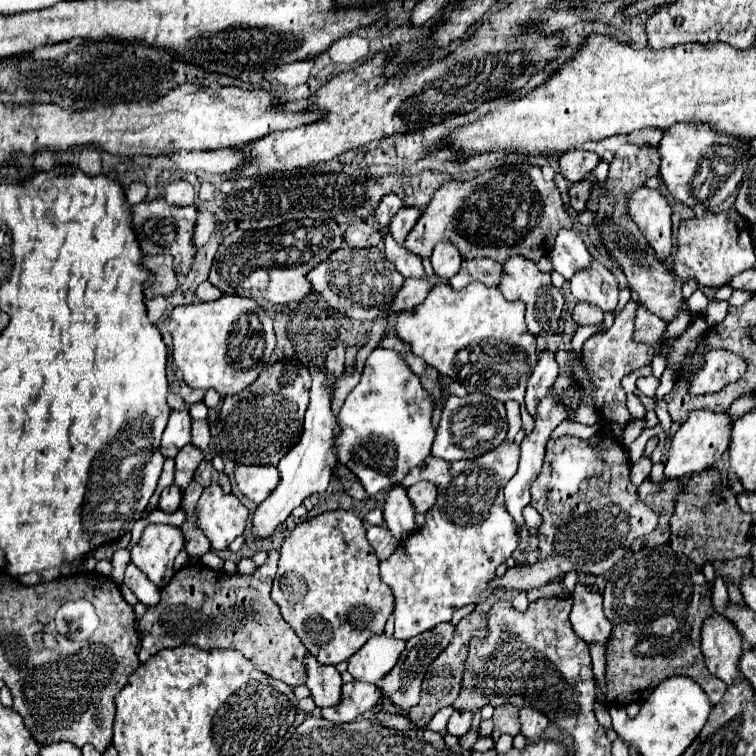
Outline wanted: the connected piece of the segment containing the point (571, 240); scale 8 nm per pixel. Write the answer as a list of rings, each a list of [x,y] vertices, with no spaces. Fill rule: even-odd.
[[[574,230],[558,232],[550,258],[554,262],[554,270],[560,272],[566,280],[570,280],[576,270],[580,270],[592,262],[590,252],[586,250],[582,238]]]

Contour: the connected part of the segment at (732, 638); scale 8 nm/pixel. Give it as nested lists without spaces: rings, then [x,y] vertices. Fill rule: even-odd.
[[[714,616],[704,622],[702,628],[702,652],[712,676],[726,682],[726,686],[738,680],[738,660],[742,656],[742,636],[722,616]]]

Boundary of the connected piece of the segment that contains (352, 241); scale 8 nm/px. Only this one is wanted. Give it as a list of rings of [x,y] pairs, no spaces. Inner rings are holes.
[[[364,220],[350,224],[348,230],[344,232],[344,242],[350,248],[372,248],[372,246],[378,246],[380,240],[382,240],[382,236],[374,228],[374,224],[364,222]]]

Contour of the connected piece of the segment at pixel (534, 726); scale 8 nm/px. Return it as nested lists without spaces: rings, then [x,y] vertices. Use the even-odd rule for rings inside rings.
[[[522,708],[520,710],[520,724],[522,724],[522,734],[528,740],[534,740],[542,734],[542,730],[548,726],[546,716],[542,716],[542,712],[532,710],[532,708]]]

